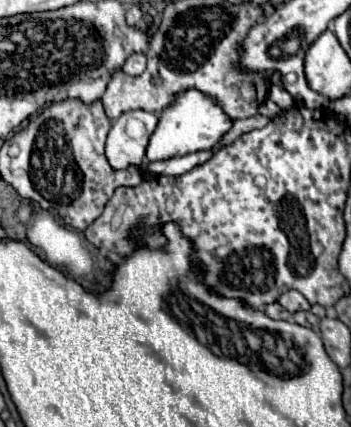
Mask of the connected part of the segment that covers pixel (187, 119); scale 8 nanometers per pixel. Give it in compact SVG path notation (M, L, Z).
M186 89L182 93L176 93L174 101L166 105L166 109L162 109L162 113L158 115L158 125L150 135L146 157L148 161L158 161L188 155L194 151L210 151L220 143L220 139L230 131L230 127L230 115L218 105L218 101L214 101L214 97L198 89Z

